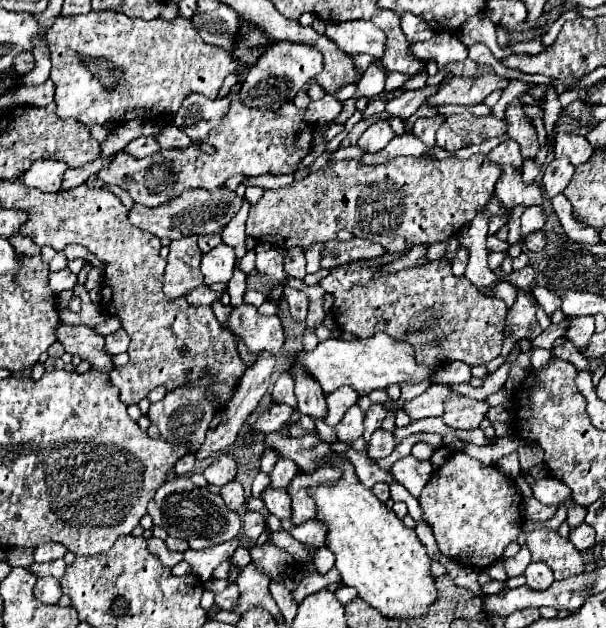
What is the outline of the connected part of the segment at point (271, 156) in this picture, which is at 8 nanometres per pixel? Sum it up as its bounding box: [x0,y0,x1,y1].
[98,83,312,207]

